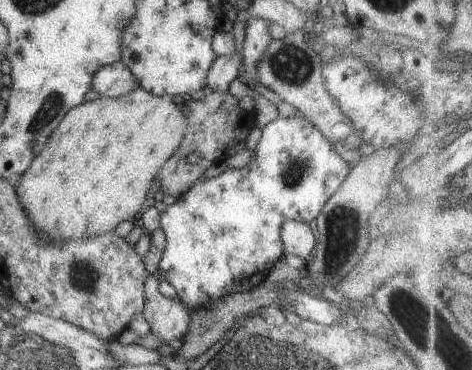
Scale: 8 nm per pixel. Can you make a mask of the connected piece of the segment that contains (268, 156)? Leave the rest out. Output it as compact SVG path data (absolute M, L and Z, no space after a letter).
M277 115L273 121L267 123L261 130L261 135L255 148L252 149L251 157L242 168L227 168L225 172L214 178L201 177L199 180L195 180L195 183L182 193L179 197L176 197L175 203L168 205L165 211L160 213L160 227L164 233L164 250L158 263L156 271L156 279L158 283L161 281L167 281L173 289L176 291L178 299L184 303L188 310L191 310L189 315L193 315L200 307L209 307L217 300L220 300L227 294L234 294L237 292L246 292L251 288L259 285L269 273L273 264L283 259L282 243L280 238L280 229L282 223L285 220L297 220L305 222L308 225L312 225L314 217L319 213L321 206L325 203L325 200L339 187L339 184L345 179L345 176L349 173L349 165L346 161L343 161L337 153L332 152L331 146L324 138L320 131L311 123L301 117L297 118L284 118L281 115Z

